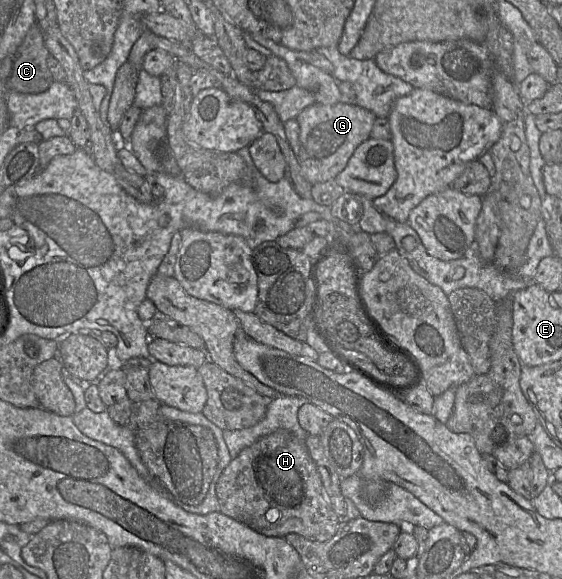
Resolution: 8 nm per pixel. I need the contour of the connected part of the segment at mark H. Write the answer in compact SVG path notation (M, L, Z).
M284 429L244 448L224 469L215 490L219 512L268 537L294 533L311 541L326 542L336 534L342 521L326 497L305 441Z

